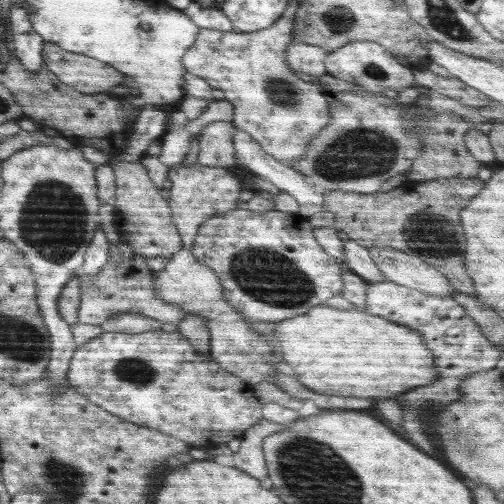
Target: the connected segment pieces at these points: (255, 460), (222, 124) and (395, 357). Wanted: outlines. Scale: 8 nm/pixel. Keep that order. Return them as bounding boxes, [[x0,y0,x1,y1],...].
[[233,419,286,480],[197,121,237,167],[274,304,434,398]]

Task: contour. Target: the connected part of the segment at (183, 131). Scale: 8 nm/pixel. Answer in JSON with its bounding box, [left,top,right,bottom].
[158,127,193,168]

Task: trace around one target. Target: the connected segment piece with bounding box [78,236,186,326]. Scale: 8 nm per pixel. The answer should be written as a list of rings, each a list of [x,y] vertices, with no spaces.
[[[119,236],[117,243],[120,261],[110,263],[108,260],[94,276],[78,276],[81,295],[78,323],[100,326],[107,323],[112,316],[140,314],[162,324],[180,324],[186,318],[186,312],[177,304],[170,304],[159,297],[156,291],[156,274],[147,265],[148,258],[130,249],[126,237]]]

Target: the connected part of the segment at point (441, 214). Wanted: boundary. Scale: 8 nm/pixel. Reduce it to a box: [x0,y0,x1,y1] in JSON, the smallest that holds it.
[322,177,484,295]

